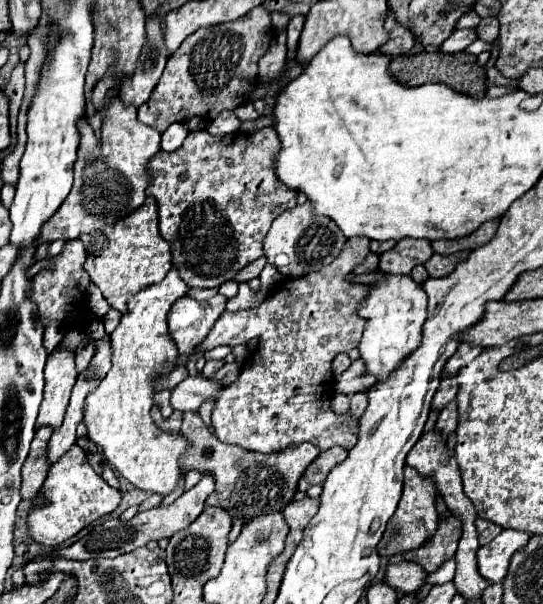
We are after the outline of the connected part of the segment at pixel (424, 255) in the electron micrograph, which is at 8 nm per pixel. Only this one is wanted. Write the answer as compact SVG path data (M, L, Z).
M402 239L394 249L380 255L380 269L394 275L410 273L416 265L424 265L434 255L426 239Z

